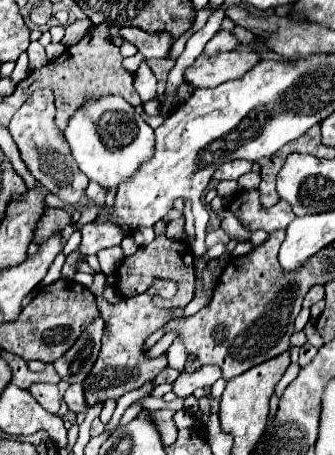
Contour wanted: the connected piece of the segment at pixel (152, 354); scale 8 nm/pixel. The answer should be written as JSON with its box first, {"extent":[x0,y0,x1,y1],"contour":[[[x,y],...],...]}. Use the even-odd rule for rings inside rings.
{"extent":[147,331,177,358],"contour":[[[171,331],[167,335],[164,335],[154,346],[152,346],[147,352],[149,358],[156,358],[164,354],[173,341],[177,338],[177,333]]]}

